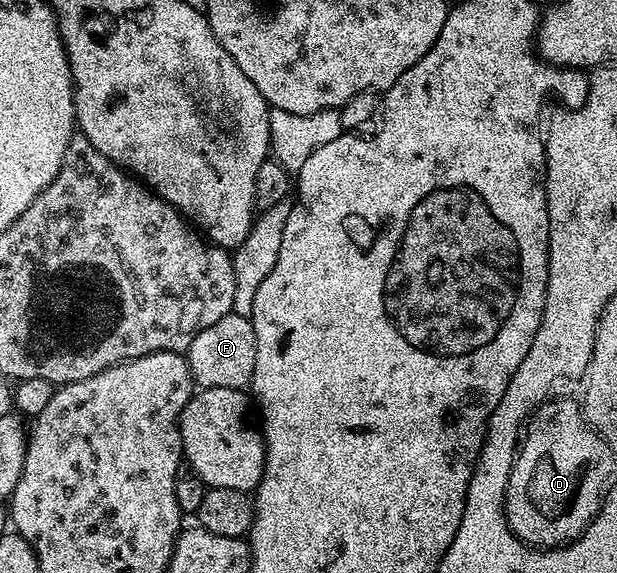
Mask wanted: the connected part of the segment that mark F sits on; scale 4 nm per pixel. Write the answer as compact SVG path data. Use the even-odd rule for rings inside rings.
M234 314L213 322L188 346L187 365L191 379L199 388L246 389L253 378L253 366L257 362L257 342L250 319Z

